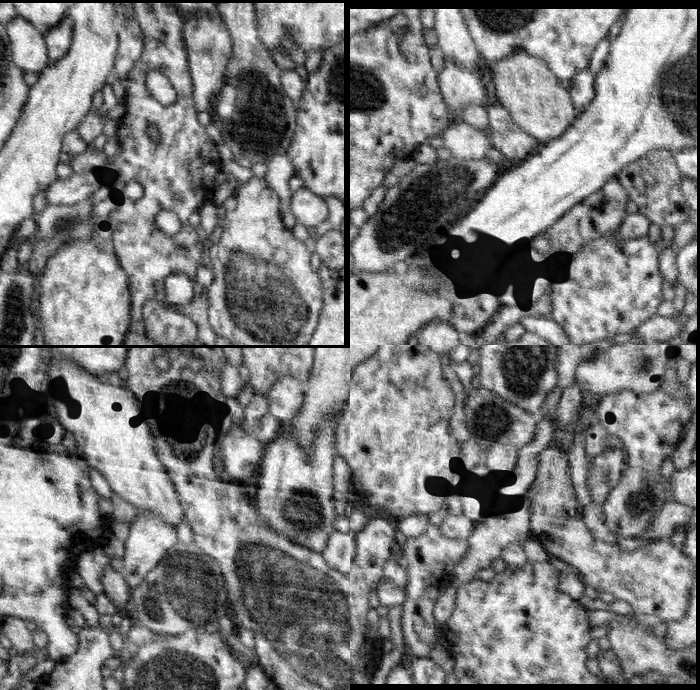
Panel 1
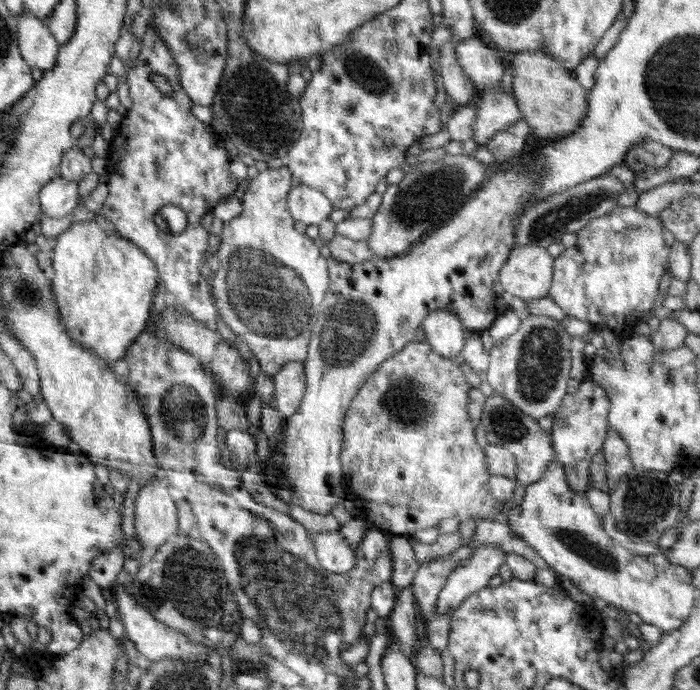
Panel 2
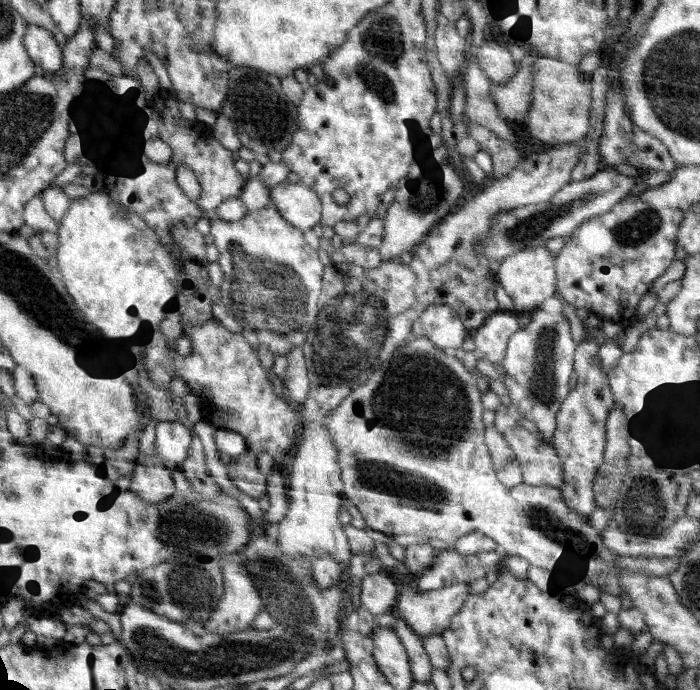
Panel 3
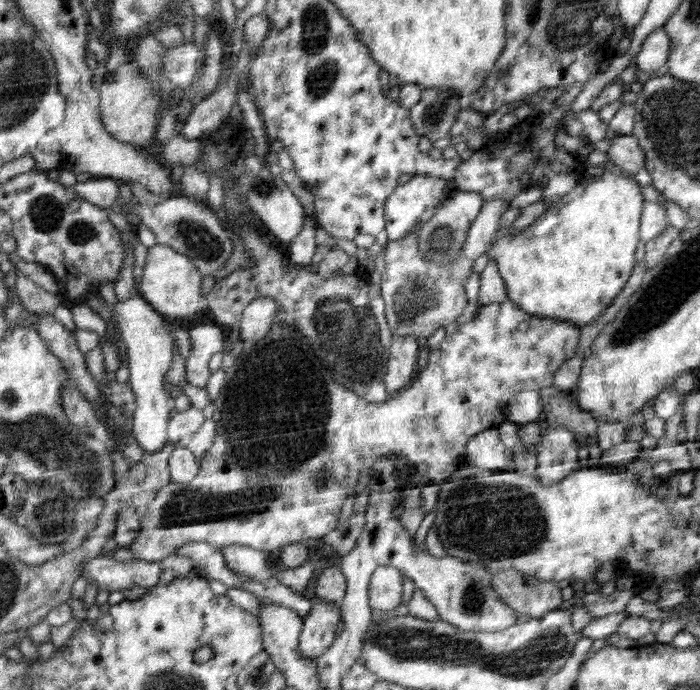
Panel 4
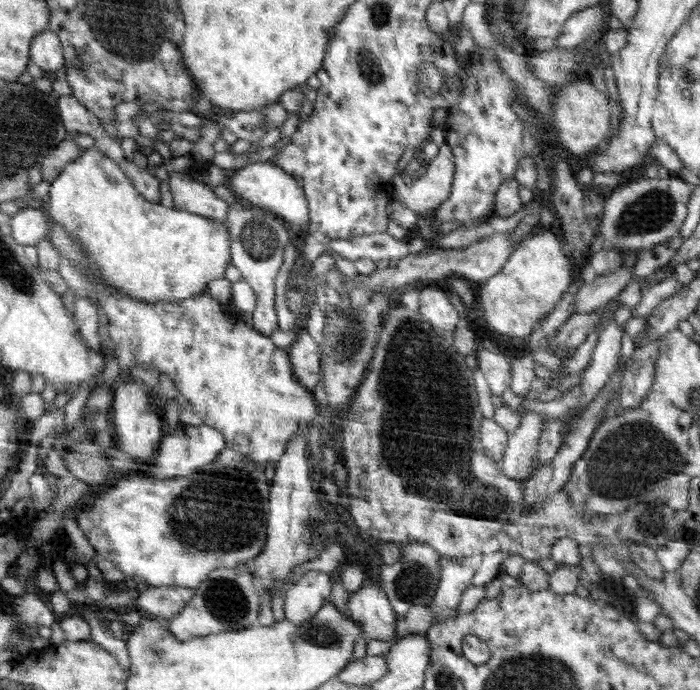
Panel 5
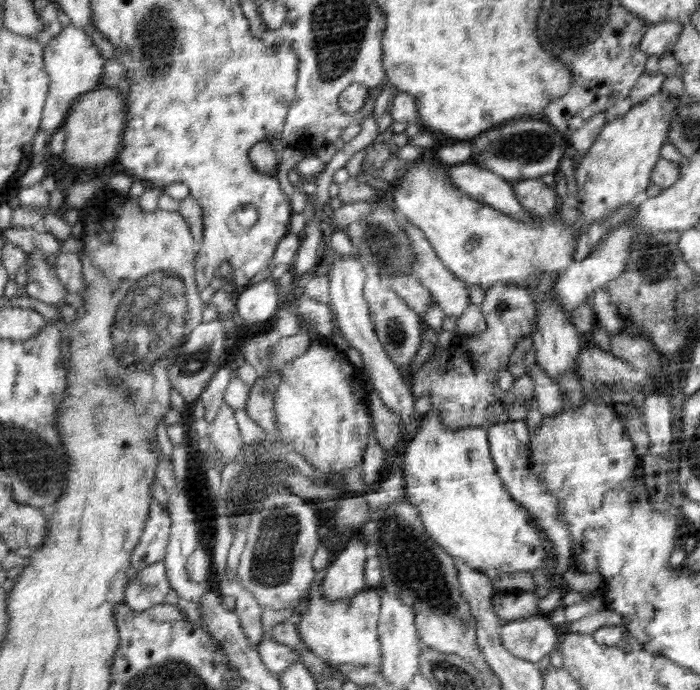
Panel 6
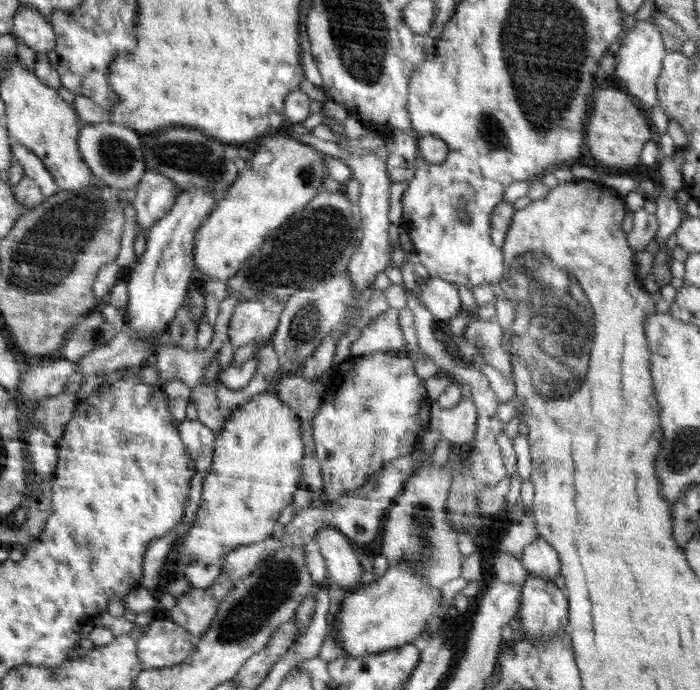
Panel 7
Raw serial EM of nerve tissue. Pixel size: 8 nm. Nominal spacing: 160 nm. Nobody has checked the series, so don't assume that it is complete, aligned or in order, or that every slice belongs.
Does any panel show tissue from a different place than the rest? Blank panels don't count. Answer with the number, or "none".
none

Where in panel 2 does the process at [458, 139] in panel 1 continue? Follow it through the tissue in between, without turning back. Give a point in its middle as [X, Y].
[498, 110]

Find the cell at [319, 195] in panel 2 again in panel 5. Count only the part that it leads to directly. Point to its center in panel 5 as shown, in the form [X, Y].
[266, 185]

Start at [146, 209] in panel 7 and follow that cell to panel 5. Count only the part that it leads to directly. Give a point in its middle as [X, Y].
[190, 196]

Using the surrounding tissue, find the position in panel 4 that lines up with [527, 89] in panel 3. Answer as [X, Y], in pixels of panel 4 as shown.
[172, 89]

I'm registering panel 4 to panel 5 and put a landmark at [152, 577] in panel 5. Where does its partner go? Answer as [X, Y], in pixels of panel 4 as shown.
[547, 577]

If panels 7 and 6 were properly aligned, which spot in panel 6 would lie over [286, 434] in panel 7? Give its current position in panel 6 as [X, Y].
[413, 434]

